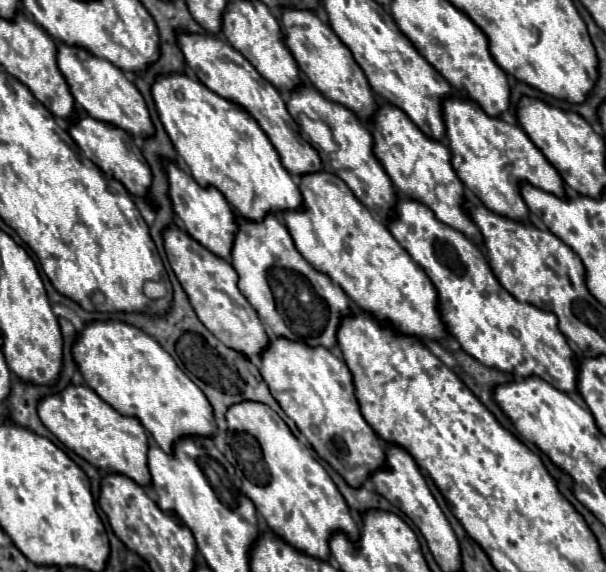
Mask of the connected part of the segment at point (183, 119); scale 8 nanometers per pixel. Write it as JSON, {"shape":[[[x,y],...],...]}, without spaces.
{"shape":[[[186,75],[158,77],[152,85],[152,97],[162,125],[178,155],[190,167],[192,177],[202,187],[220,189],[238,215],[258,223],[268,213],[294,211],[294,207],[302,207],[298,183],[282,167],[268,135],[238,105],[222,99],[200,81]]]}

